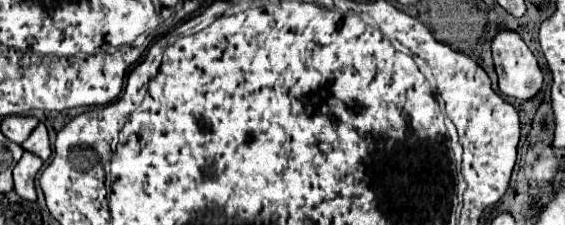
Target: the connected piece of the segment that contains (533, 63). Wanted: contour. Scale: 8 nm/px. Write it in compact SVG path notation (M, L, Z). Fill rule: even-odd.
M499 27L491 41L499 89L517 99L531 99L543 85L543 73L535 55L517 31Z

